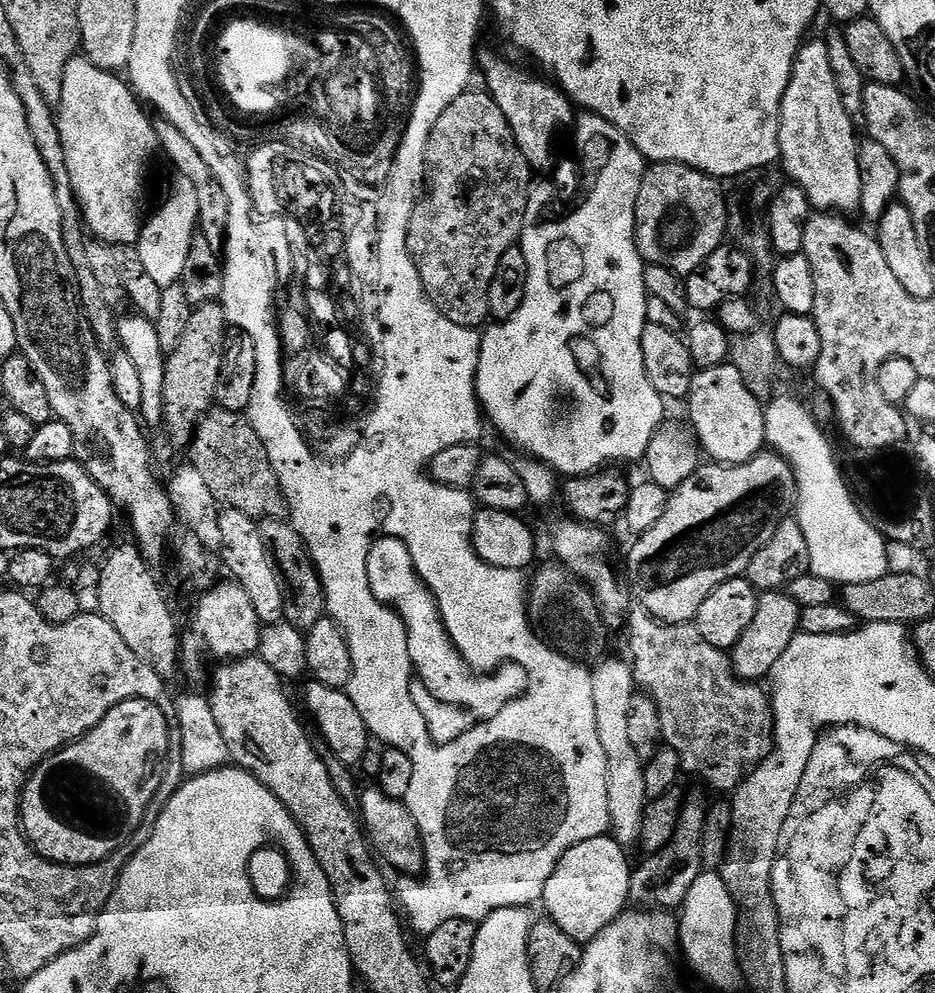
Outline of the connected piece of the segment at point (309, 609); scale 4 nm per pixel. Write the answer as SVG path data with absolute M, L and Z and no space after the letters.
M287 519L279 520L262 520L259 521L262 542L266 542L266 550L274 562L274 566L280 575L280 581L284 587L284 619L287 623L293 624L294 627L301 630L309 630L316 622L326 616L328 607L328 598L324 594L324 584L320 581L320 575L316 569L316 563L312 561L312 556L308 552L304 540L298 534L298 530L292 527Z

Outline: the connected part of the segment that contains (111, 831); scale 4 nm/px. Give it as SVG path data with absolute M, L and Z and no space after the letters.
M127 700L111 708L106 714L106 718L102 718L102 722L98 722L98 726L91 728L76 743L67 744L65 748L52 753L45 760L39 761L32 775L24 784L24 793L20 795L20 819L24 835L28 837L28 843L36 849L37 856L44 856L55 864L96 864L107 856L113 856L116 849L124 847L134 834L134 830L138 830L154 794L161 791L160 783L164 780L164 763L168 760L168 728L170 728L170 721L166 718L166 714L162 714L162 710L158 706L154 706L148 700Z

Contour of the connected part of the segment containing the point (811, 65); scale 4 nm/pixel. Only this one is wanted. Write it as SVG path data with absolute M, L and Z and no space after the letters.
M809 39L800 45L792 63L792 77L786 86L786 94L780 107L779 163L784 164L787 179L805 192L811 207L831 210L837 214L852 214L860 207L863 176L859 168L860 145L856 138L854 117L842 106L842 94L838 94L838 82L834 82L834 70L830 70L830 54L823 39Z

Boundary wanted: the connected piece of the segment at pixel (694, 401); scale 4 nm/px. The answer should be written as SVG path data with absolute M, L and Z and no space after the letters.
M731 362L702 368L692 378L692 391L686 397L688 416L703 455L718 464L745 464L766 448L765 405L742 382L742 374Z

